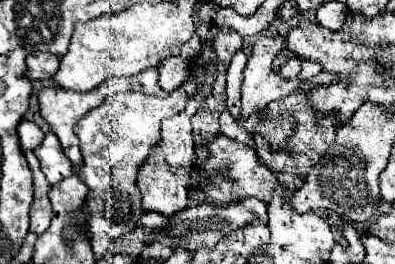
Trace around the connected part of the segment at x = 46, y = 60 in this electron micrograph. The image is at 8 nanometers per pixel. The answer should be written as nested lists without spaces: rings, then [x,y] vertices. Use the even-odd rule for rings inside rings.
[[[35,51],[27,57],[27,77],[31,77],[31,81],[43,81],[43,79],[51,79],[59,69],[59,59],[53,53],[43,53],[43,51]]]

